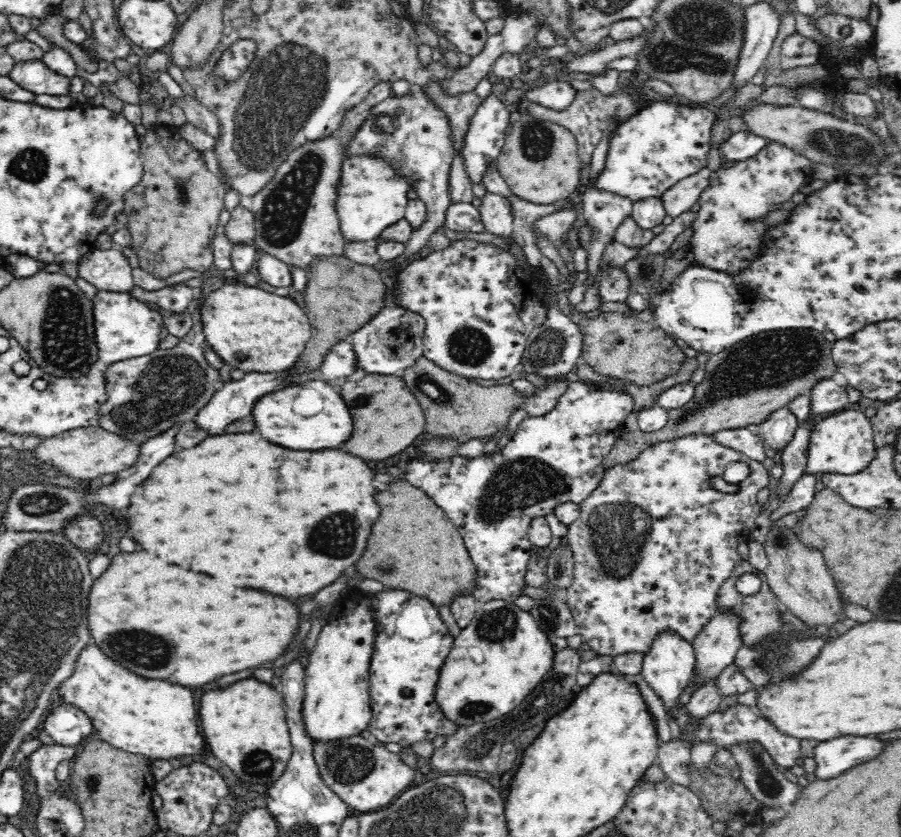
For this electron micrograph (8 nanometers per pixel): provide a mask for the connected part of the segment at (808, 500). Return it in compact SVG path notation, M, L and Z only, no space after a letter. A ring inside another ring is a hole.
M804 474L800 478L800 482L794 486L790 496L786 498L786 502L779 505L776 510L768 509L768 507L762 508L760 514L768 514L770 521L776 521L785 514L790 512L796 512L800 508L806 508L810 506L816 497L816 486L818 484L819 477L816 474Z

